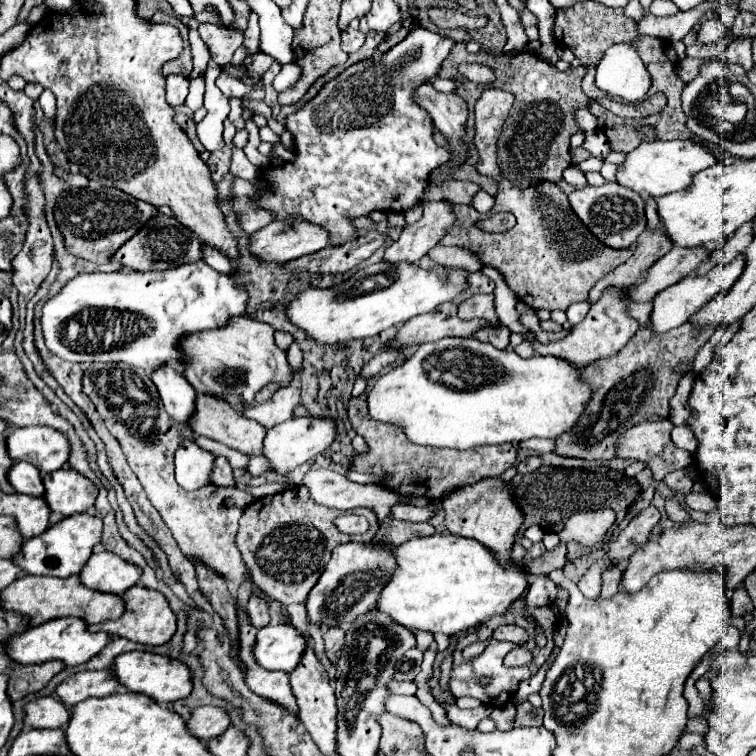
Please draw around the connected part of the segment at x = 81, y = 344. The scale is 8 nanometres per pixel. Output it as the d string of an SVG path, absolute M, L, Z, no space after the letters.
M202 260L164 272L136 272L124 268L108 274L78 274L44 304L40 324L46 348L62 360L78 364L126 362L152 372L152 368L158 368L168 360L180 362L180 336L194 330L218 328L232 316L246 316L246 300L246 292L236 288L232 278L216 272Z

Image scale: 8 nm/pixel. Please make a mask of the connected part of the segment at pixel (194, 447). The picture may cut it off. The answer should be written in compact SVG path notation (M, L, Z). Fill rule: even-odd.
M194 440L184 442L176 452L176 482L184 490L198 490L210 484L214 456L202 450Z

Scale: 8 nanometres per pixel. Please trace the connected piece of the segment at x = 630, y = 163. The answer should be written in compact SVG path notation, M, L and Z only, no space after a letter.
M674 140L674 142L642 142L638 148L626 154L626 160L620 164L616 172L616 182L634 192L642 192L650 198L660 198L672 192L686 190L692 184L692 176L700 170L716 164L716 158L702 146L690 140Z

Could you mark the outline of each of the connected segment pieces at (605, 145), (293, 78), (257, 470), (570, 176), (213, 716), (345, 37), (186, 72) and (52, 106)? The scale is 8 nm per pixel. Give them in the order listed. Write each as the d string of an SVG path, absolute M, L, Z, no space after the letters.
M590 130L590 132L586 132L586 140L584 140L582 146L584 146L592 156L606 158L611 152L610 144L600 130Z
M286 64L282 66L281 71L273 81L273 87L280 93L290 86L293 86L301 76L301 68L294 64Z
M248 456L248 468L246 472L250 476L260 476L264 472L268 472L268 464L264 464L264 460L260 456Z
M572 164L570 168L566 168L566 172L564 172L564 180L574 188L574 190L580 190L580 188L586 188L584 184L586 184L586 178L584 178L584 174Z
M214 706L196 708L190 716L190 720L186 722L188 732L202 742L208 742L208 740L220 736L228 726L230 726L228 714Z
M348 27L341 33L341 48L344 52L355 52L364 44L364 34L360 30Z
M178 56L176 60L172 60L172 62L168 62L166 66L164 66L164 70L162 70L166 76L168 74L182 74L182 76L190 76L190 72L192 72L192 56Z
M45 89L40 95L38 102L45 116L53 122L56 114L56 100L53 93Z

